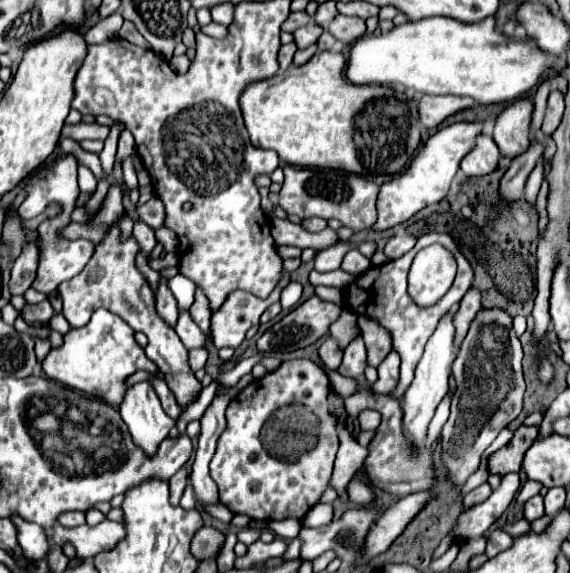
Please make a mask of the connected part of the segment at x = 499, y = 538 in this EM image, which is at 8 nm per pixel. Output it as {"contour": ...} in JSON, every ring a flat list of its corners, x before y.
{"contour":[[497,527,497,529,487,537,487,549,485,549,485,553,487,553,489,557,495,557,497,553,509,549,511,543,513,543,513,537,507,535,501,527]]}

